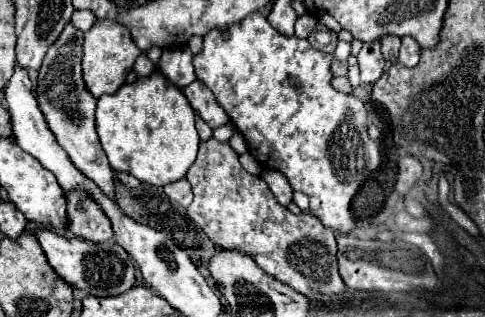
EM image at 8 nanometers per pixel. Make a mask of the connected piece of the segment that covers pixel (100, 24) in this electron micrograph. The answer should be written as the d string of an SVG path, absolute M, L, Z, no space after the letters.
M98 19L92 25L92 29L84 33L82 47L84 47L84 57L82 57L84 81L96 99L104 93L108 95L116 93L118 87L126 81L126 75L132 71L136 57L140 55L140 49L136 49L136 43L132 41L130 31L118 21L106 21L106 19Z

